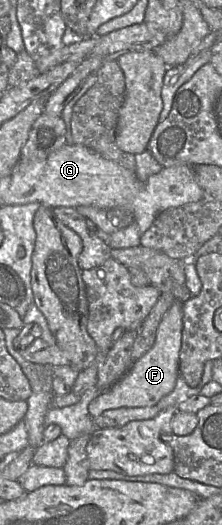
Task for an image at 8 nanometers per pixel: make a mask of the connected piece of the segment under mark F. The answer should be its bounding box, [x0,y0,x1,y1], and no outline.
[88,302,183,418]

